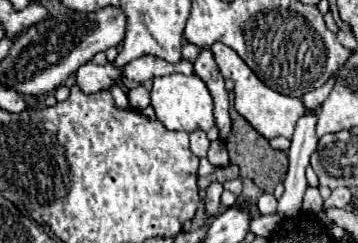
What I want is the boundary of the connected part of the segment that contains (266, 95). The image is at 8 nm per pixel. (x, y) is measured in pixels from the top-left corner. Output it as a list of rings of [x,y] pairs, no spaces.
[[[214,42],[212,44],[212,54],[216,58],[216,64],[222,72],[224,78],[230,78],[234,80],[236,88],[234,88],[234,106],[236,106],[236,112],[240,116],[244,116],[266,140],[272,140],[276,136],[286,136],[286,138],[292,138],[294,134],[294,128],[296,128],[296,122],[306,116],[306,114],[312,114],[312,110],[308,110],[304,106],[304,102],[300,98],[290,98],[290,96],[284,96],[284,94],[278,94],[274,90],[270,90],[248,66],[246,62],[226,44],[222,42]]]

